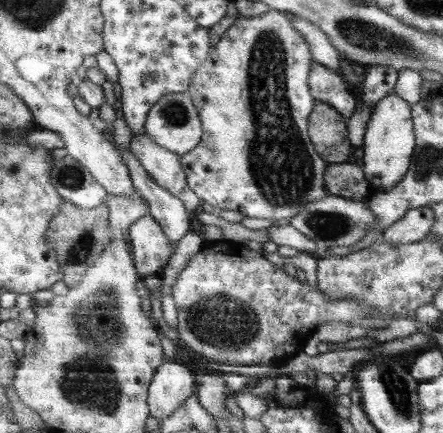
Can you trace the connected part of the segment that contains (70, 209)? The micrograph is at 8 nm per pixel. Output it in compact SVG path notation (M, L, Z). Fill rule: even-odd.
M64 199L64 205L54 215L48 226L46 238L50 241L50 246L60 256L62 268L66 271L66 279L63 282L69 289L82 283L82 280L86 278L86 273L94 266L96 260L110 248L112 233L109 207L106 203L97 208L85 210Z

